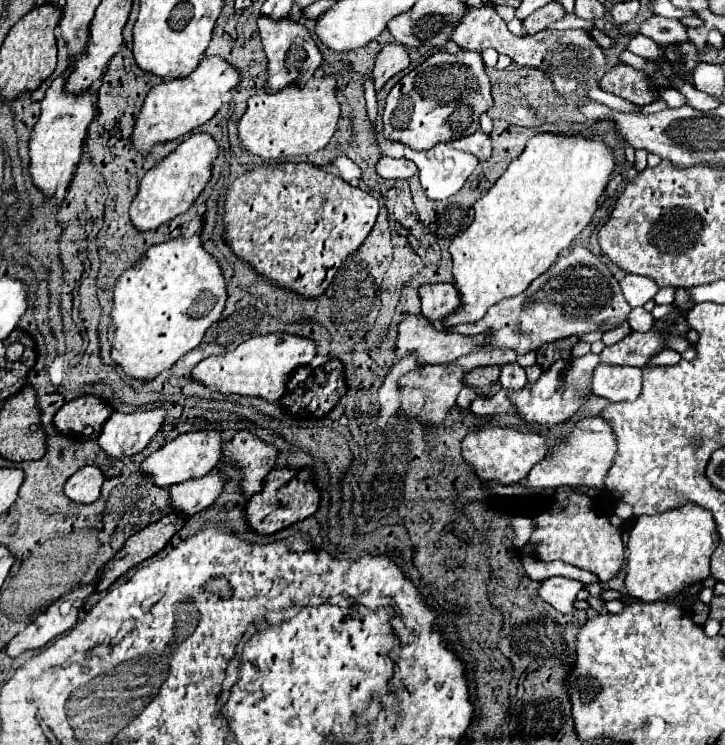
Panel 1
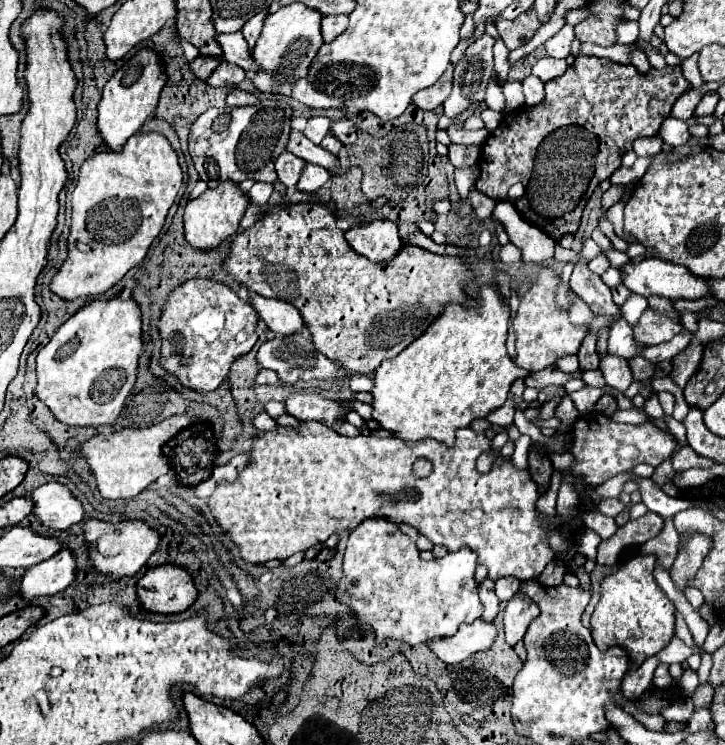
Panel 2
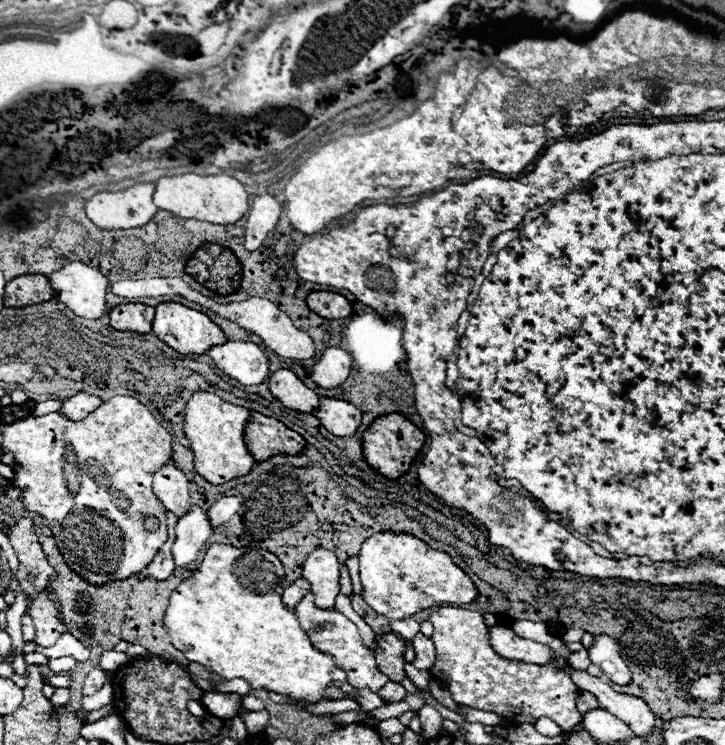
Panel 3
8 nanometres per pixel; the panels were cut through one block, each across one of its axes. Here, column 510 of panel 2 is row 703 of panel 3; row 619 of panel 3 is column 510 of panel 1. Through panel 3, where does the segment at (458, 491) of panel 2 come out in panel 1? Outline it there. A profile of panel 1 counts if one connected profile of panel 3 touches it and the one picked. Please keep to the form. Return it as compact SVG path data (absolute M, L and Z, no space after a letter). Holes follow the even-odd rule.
M488 428L474 434L468 434L462 440L462 456L468 464L474 466L476 474L482 480L496 480L502 484L516 484L524 480L530 468L546 456L546 438L540 434L524 434L512 428Z

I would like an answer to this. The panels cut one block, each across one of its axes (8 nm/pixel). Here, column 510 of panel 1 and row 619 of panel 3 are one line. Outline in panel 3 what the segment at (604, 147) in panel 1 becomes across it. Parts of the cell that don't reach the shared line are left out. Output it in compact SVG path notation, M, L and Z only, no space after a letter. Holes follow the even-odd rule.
M212 544L204 552L204 558L194 576L180 582L170 594L170 602L164 612L164 626L172 644L184 652L188 660L208 666L226 680L244 678L254 690L268 688L276 694L286 694L306 702L318 702L330 682L336 682L342 692L356 692L350 684L346 684L344 672L334 666L332 658L328 654L316 652L310 646L310 640L300 628L298 618L282 604L280 592L284 588L282 578L278 576L280 572L284 572L284 568L278 562L278 556L268 550L260 548L260 552L242 552L242 548L232 544Z

